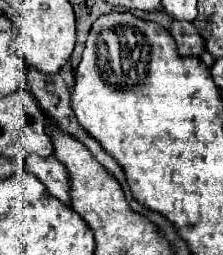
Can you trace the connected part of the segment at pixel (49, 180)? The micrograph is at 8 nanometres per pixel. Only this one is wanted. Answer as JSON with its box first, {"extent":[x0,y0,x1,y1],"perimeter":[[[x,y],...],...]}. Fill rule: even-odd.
{"extent":[24,154,70,204],"perimeter":[[[26,154],[24,162],[26,162],[26,170],[32,172],[48,188],[52,196],[56,196],[64,204],[70,204],[68,178],[66,178],[66,168],[62,162],[58,162],[54,156],[42,158],[38,154]]]}

